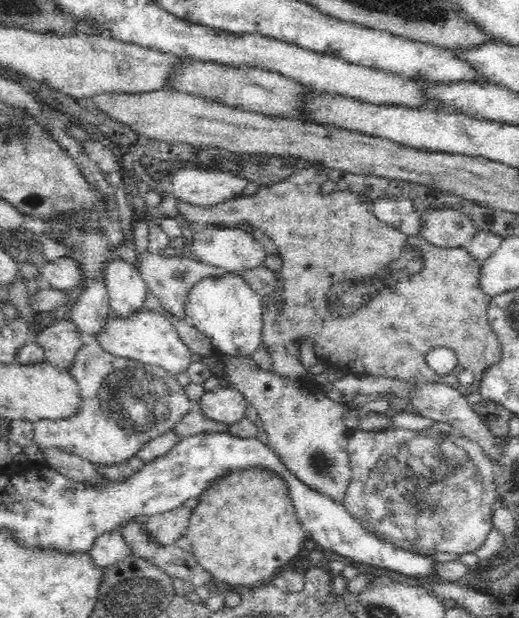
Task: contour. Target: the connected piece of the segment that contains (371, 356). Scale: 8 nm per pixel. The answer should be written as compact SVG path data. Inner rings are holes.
M310 166L308 170L303 170L294 176L290 176L285 181L277 182L272 186L258 187L258 191L254 195L238 196L214 206L196 206L191 205L181 200L177 201L177 209L181 213L180 219L188 218L190 222L208 222L213 226L222 226L224 228L246 227L248 229L262 229L269 234L271 240L277 246L277 254L282 258L282 267L279 274L283 278L283 288L281 298L283 305L276 306L276 298L279 296L276 291L278 284L278 274L272 270L247 270L242 273L242 277L250 286L259 294L263 306L262 316L262 339L263 346L272 354L273 371L280 376L298 379L303 375L303 365L299 359L299 339L302 336L310 338L314 343L315 353L319 362L325 366L332 367L343 371L345 374L357 376L372 375L398 379L411 385L421 385L425 382L436 382L443 385L448 385L459 390L463 395L469 395L479 392L479 384L482 382L482 377L489 370L490 366L496 365L502 358L502 345L498 340L497 334L493 331L493 326L489 323L488 310L490 308L492 298L486 296L482 292L479 285L479 274L481 266L470 256L466 250L466 246L462 247L442 247L436 246L428 242L421 236L404 234L400 229L394 228L393 225L384 222L373 213L373 200L367 194L356 194L350 190L340 191L335 190L333 193L323 193L320 190L322 183L326 182L326 175L323 174L322 168ZM446 347L451 348L457 356L457 365L454 370L447 375L439 375L434 372L427 364L427 352L433 348ZM463 370L470 370L475 376L474 384L468 388L460 385L458 374Z

